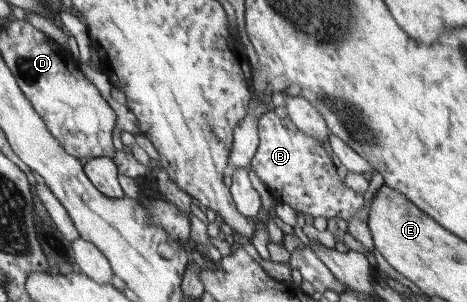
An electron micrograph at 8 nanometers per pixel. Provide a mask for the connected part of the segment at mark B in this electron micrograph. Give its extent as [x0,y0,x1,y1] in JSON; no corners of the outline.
[250,110,367,220]

